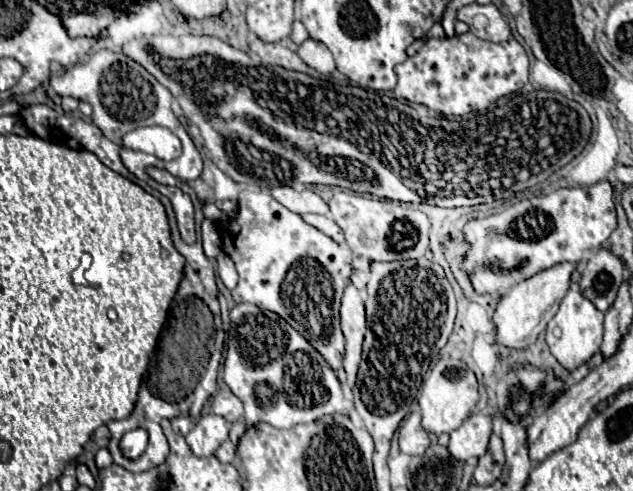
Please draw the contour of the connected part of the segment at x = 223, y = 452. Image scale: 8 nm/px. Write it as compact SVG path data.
M226 441L224 445L220 445L218 451L214 451L214 456L218 457L222 463L232 463L234 455L236 455L236 445L232 441Z

